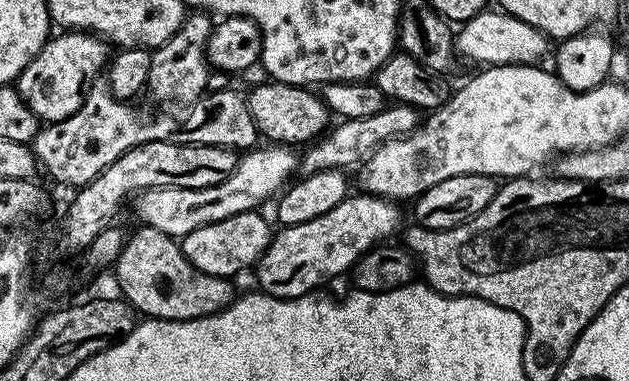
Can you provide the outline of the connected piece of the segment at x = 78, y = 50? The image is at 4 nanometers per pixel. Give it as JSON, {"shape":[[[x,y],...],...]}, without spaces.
{"shape":[[[62,32],[51,37],[40,52],[16,79],[18,94],[29,104],[30,110],[43,123],[59,122],[81,108],[90,93],[98,73],[108,66],[107,43],[93,32]]]}

